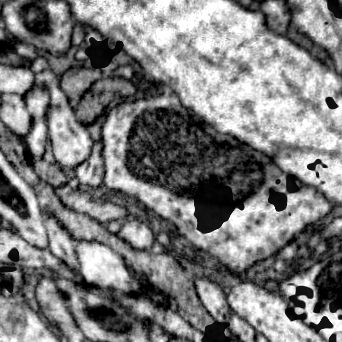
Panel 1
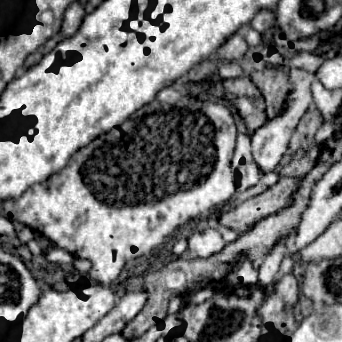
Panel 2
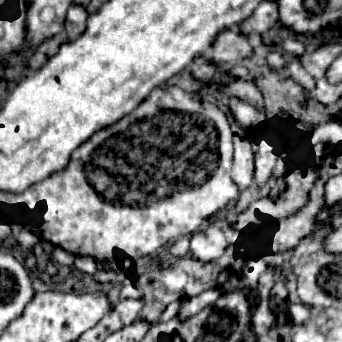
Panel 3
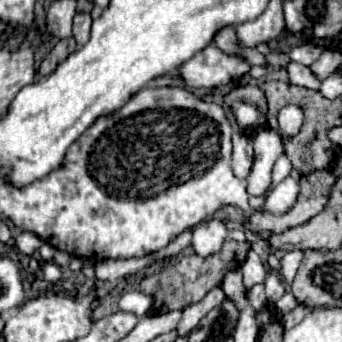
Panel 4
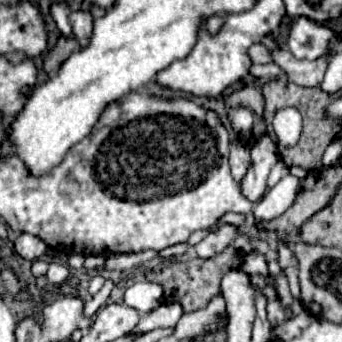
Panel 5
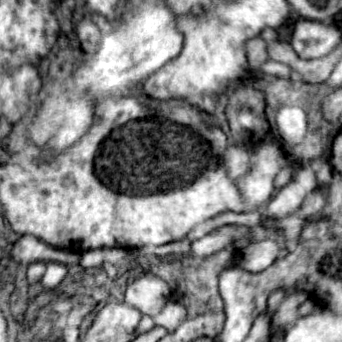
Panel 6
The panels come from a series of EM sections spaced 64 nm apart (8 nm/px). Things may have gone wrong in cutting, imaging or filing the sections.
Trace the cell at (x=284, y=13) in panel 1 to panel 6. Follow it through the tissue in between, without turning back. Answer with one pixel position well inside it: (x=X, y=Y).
(x=89, y=33)

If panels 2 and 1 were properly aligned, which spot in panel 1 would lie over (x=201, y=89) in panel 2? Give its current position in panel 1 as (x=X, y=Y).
(x=141, y=91)

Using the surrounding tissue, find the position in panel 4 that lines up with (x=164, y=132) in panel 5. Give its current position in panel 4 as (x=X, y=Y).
(x=162, y=126)

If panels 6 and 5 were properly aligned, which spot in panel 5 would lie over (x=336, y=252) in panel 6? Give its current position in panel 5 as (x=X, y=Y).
(x=323, y=258)

